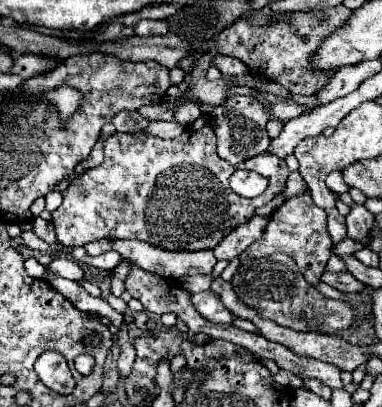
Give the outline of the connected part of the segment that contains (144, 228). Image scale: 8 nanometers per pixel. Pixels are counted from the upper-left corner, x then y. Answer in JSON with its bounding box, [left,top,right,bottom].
[52,115,288,251]

